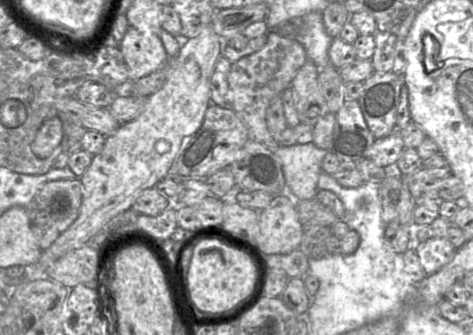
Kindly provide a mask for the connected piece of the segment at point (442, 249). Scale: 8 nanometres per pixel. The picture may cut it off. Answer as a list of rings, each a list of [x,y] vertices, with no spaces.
[[[431,238],[415,243],[413,247],[427,275],[432,275],[448,264],[456,251],[454,246],[445,238]]]

